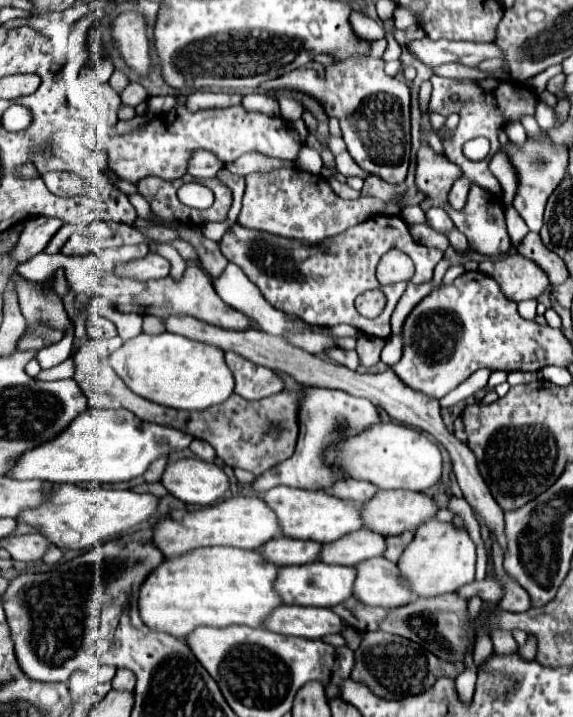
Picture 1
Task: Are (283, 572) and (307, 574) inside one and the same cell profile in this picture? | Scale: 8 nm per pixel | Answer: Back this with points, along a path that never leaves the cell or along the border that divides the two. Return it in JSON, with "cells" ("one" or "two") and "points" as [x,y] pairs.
{"cells":"one","points":[[295,576]]}

